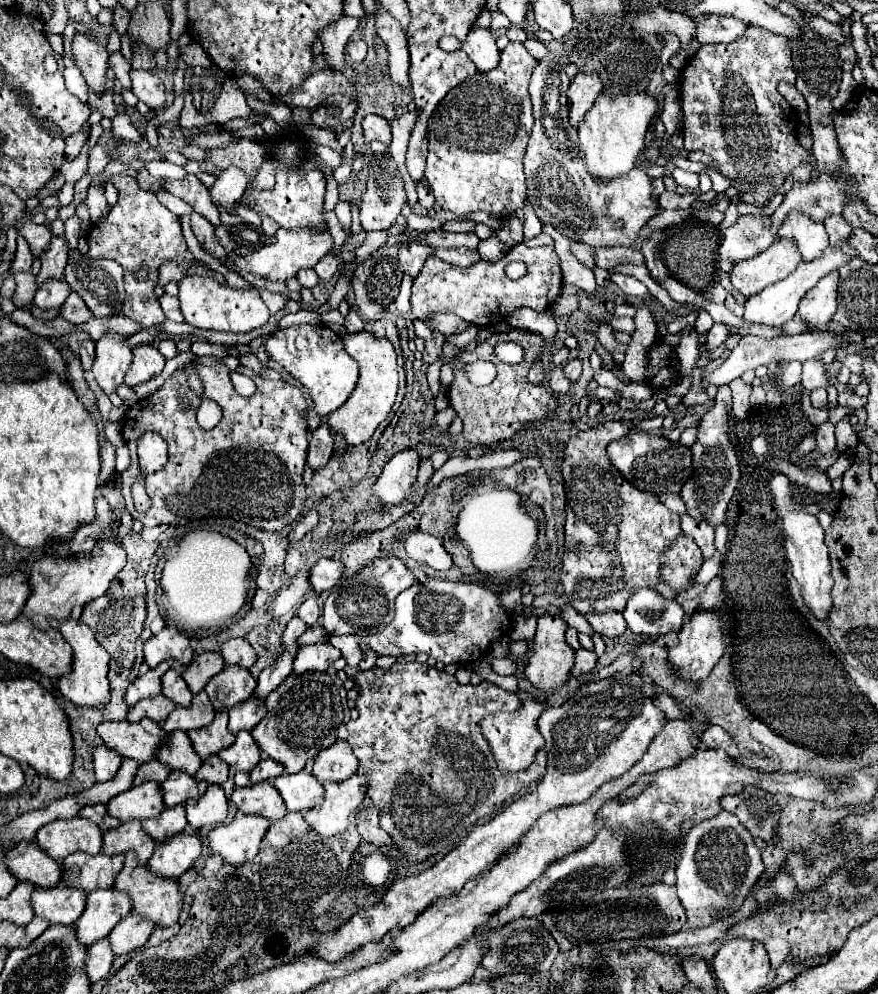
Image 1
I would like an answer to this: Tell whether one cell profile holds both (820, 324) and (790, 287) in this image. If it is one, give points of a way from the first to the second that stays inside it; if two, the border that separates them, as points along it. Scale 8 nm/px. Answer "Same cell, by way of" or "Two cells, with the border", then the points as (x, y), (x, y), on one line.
Two cells, with the border (797, 313), (799, 302), (803, 299), (803, 296), (824, 275), (838, 269)

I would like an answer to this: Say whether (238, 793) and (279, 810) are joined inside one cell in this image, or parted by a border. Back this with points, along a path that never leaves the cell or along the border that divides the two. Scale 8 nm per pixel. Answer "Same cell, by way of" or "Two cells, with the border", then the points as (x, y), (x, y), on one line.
Same cell, by way of (258, 794)

